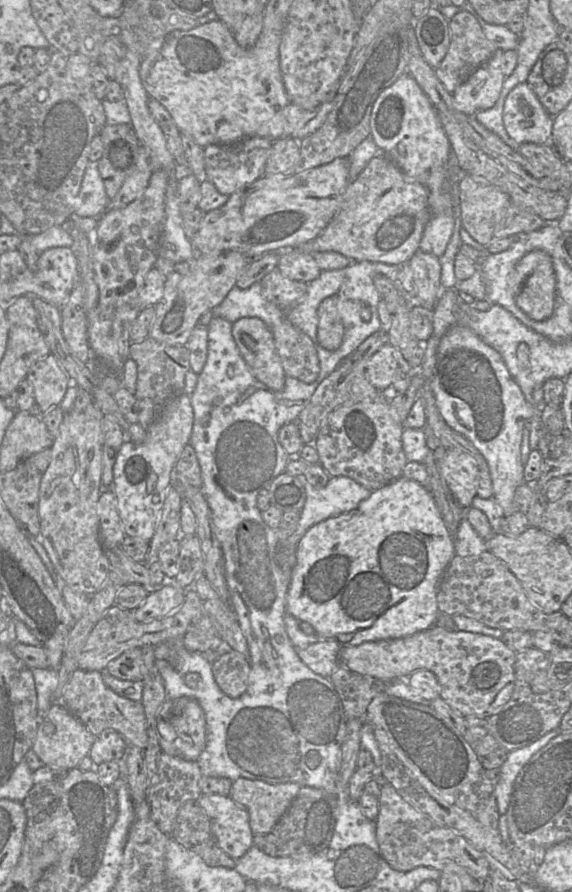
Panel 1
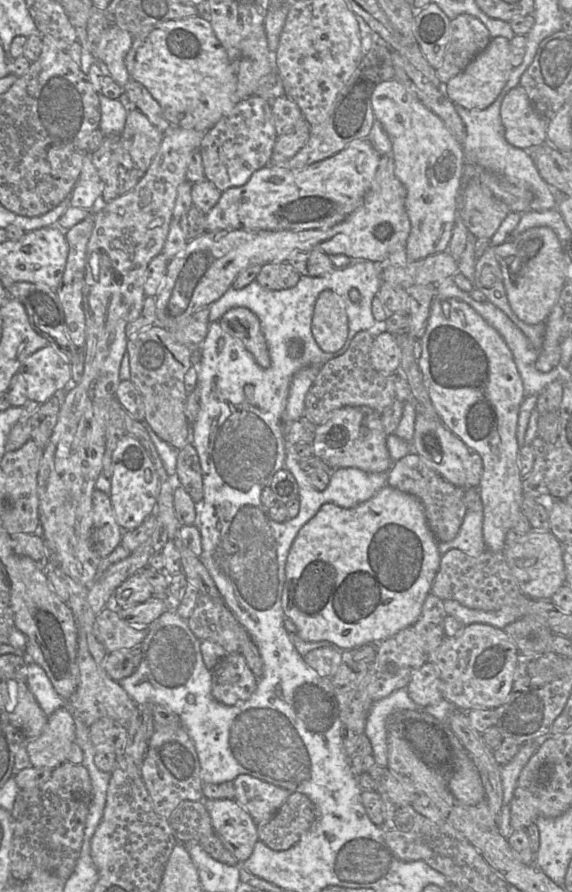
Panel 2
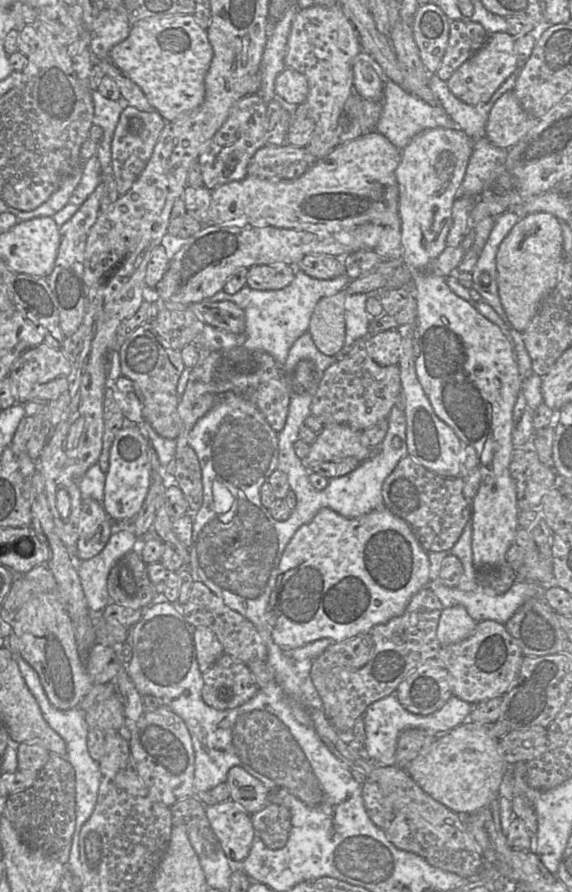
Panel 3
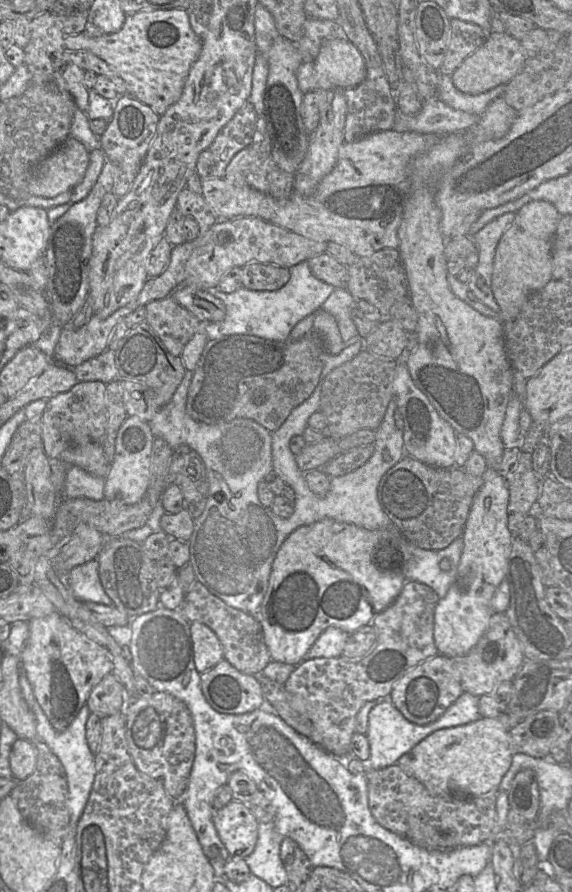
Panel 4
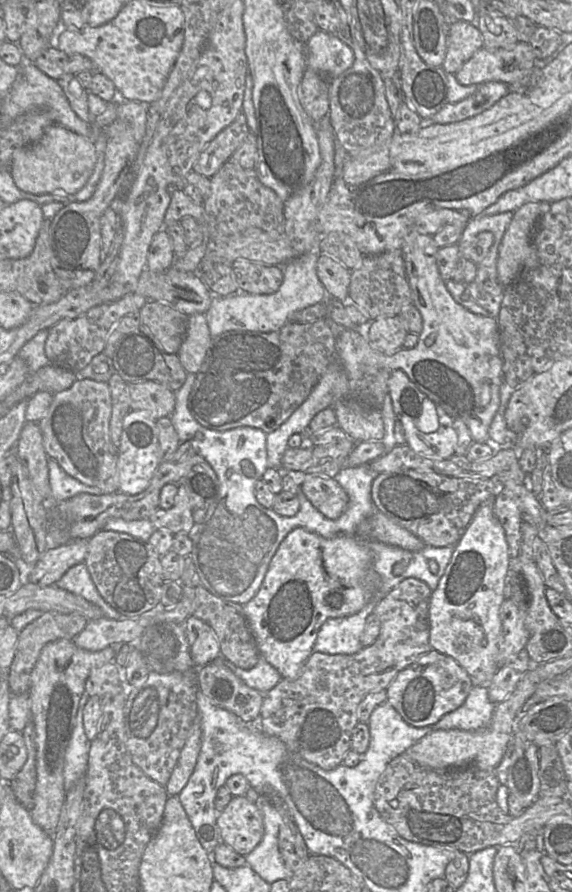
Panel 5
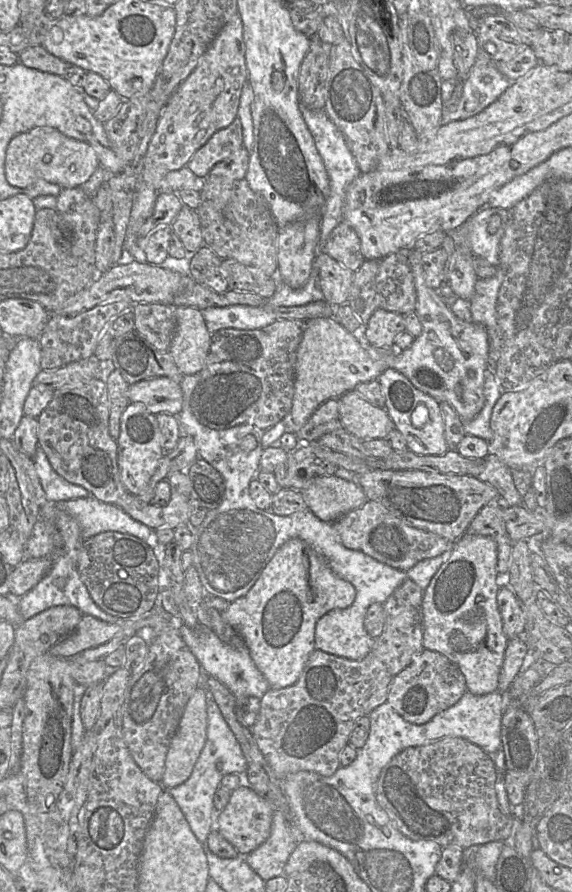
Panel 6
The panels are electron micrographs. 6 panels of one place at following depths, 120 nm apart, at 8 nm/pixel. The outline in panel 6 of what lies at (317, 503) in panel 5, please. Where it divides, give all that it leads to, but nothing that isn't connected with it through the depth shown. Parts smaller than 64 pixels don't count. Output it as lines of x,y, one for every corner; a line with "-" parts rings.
336,475
317,477
301,491
307,507
325,522
335,522
367,500
363,488
356,481

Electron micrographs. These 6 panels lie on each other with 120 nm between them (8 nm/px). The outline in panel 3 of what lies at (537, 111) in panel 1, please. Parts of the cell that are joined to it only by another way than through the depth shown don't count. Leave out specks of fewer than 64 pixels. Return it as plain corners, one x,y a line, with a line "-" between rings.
513,91
503,94
490,110
486,135
491,143
509,149
516,145
535,124
520,105

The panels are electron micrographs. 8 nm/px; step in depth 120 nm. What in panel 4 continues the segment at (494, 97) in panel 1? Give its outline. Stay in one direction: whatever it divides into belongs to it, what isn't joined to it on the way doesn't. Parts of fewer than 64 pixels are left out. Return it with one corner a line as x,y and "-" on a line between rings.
491,31
485,42
452,73
451,79
461,92
481,94
498,85
506,85
520,71
526,59
519,40
506,31

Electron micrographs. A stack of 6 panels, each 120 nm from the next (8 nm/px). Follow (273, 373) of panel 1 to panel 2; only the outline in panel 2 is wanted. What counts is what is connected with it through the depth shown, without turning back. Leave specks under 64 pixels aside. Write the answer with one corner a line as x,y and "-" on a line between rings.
238,307
226,312
219,320
222,329
239,339
263,369
271,365
265,337
257,316
249,309

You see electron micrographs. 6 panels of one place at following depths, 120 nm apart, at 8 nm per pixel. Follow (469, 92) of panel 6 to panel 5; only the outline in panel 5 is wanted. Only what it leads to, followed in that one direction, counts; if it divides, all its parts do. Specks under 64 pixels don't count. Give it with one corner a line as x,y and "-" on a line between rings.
489,81
479,84
469,97
445,105
432,117
421,120
421,128
431,124
449,124
476,116
492,107
509,92
503,82

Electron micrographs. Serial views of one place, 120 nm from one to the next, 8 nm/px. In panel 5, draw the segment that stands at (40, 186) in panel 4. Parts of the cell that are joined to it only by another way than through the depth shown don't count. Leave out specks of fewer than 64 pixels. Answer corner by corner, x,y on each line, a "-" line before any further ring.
54,124
46,129
40,140
14,151
10,174
15,185
24,192
36,195
60,192
73,196
91,176
97,162
97,153
94,139
87,139

